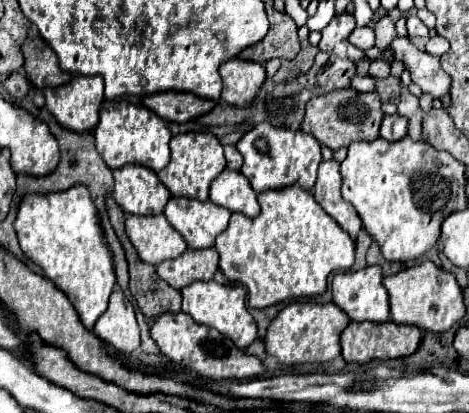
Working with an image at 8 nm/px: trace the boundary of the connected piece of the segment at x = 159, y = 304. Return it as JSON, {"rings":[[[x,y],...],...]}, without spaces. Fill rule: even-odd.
{"rings":[[[109,196],[109,200],[107,200],[107,204],[109,204],[107,208],[109,208],[109,218],[111,218],[111,224],[113,224],[113,228],[115,228],[117,236],[119,236],[119,240],[121,240],[121,244],[123,244],[125,252],[127,252],[129,274],[131,274],[131,280],[129,280],[129,290],[131,290],[133,298],[137,300],[137,304],[139,304],[141,312],[143,312],[149,320],[155,320],[155,316],[165,314],[165,312],[181,312],[181,292],[179,292],[179,290],[175,290],[175,288],[171,288],[167,282],[163,282],[163,280],[157,276],[155,266],[143,264],[143,262],[137,258],[137,252],[135,252],[135,248],[133,248],[131,240],[129,240],[129,238],[127,238],[127,234],[125,234],[125,214],[123,214],[123,210],[115,204],[115,200],[113,200],[111,196]]]}

